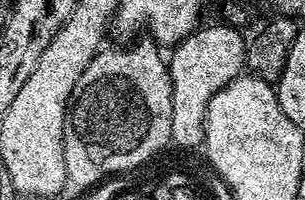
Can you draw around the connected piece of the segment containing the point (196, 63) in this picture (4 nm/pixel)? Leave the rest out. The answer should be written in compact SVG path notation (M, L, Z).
M229 23L206 25L194 30L168 53L168 68L172 85L173 144L182 149L194 149L205 140L207 105L228 83L243 76L246 69L246 38L241 28Z

